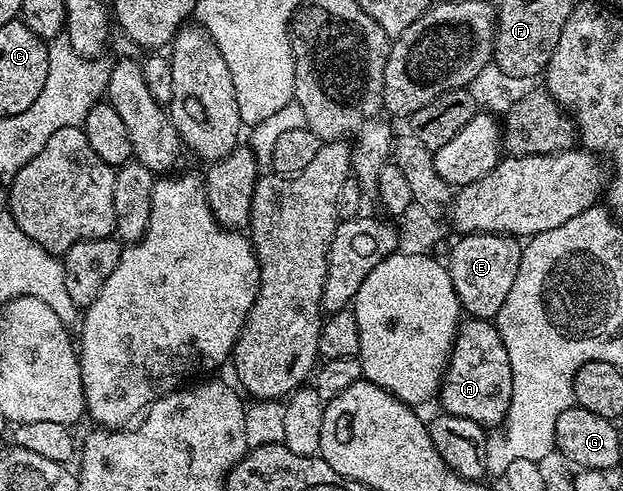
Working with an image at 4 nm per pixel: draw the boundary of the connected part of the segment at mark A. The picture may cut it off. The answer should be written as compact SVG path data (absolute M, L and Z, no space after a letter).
M465 317L456 328L452 348L444 367L444 377L438 387L438 402L444 405L441 406L443 413L474 420L474 424L485 428L499 426L510 408L510 396L513 392L514 380L510 372L510 356L506 352L506 344L495 325L486 318Z

